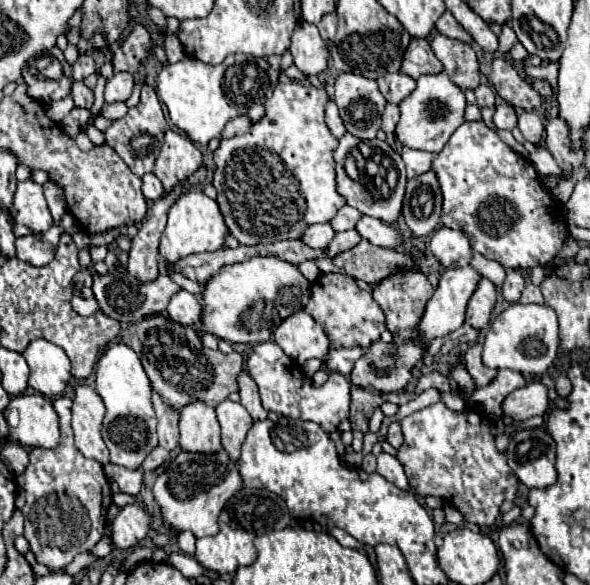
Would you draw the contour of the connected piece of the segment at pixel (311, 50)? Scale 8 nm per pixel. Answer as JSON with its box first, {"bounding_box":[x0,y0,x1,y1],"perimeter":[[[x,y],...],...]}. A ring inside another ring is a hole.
{"bounding_box":[289,20,329,74],"perimeter":[[[299,20],[293,36],[291,36],[291,46],[289,46],[291,54],[293,54],[293,62],[295,66],[305,74],[321,74],[327,68],[327,60],[329,60],[329,52],[327,52],[327,44],[325,40],[319,36],[317,26]]]}

